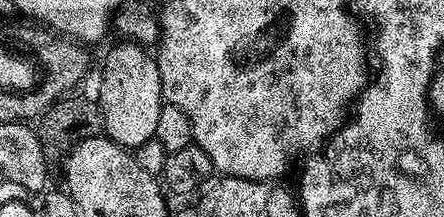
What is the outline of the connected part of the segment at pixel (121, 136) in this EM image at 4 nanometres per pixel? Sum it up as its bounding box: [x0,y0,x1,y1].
[96,40,164,148]

